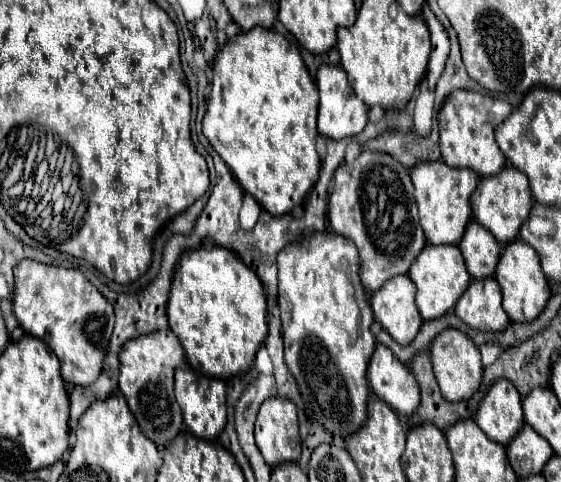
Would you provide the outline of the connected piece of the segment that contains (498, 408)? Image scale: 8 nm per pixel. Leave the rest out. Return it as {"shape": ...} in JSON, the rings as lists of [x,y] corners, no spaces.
{"shape":[[[507,379],[495,381],[479,403],[475,421],[491,441],[507,445],[523,425],[521,395],[515,385]]]}

